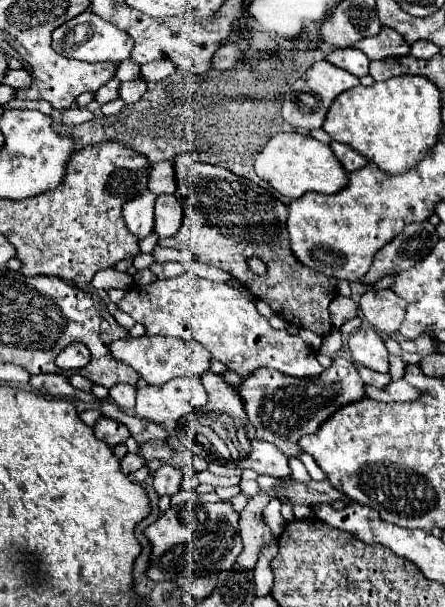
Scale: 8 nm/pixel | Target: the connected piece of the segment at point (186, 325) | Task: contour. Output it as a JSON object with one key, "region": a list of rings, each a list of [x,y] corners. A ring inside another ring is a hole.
{"region":[[[181,273],[165,281],[157,279],[147,287],[133,287],[119,303],[119,309],[145,325],[147,335],[199,341],[213,359],[241,377],[247,377],[257,367],[271,367],[291,377],[315,377],[323,371],[315,359],[315,351],[305,345],[299,335],[275,331],[269,321],[257,313],[255,299],[249,293],[241,293],[227,283],[197,277],[195,273]]]}

